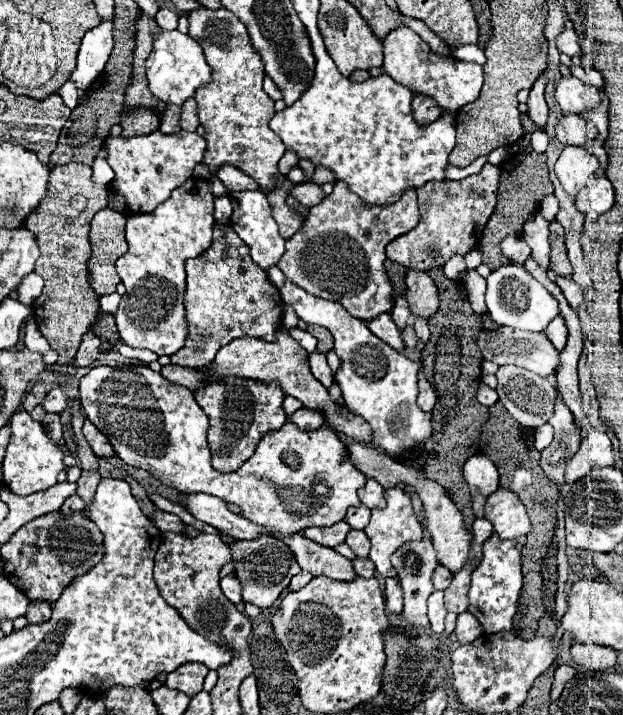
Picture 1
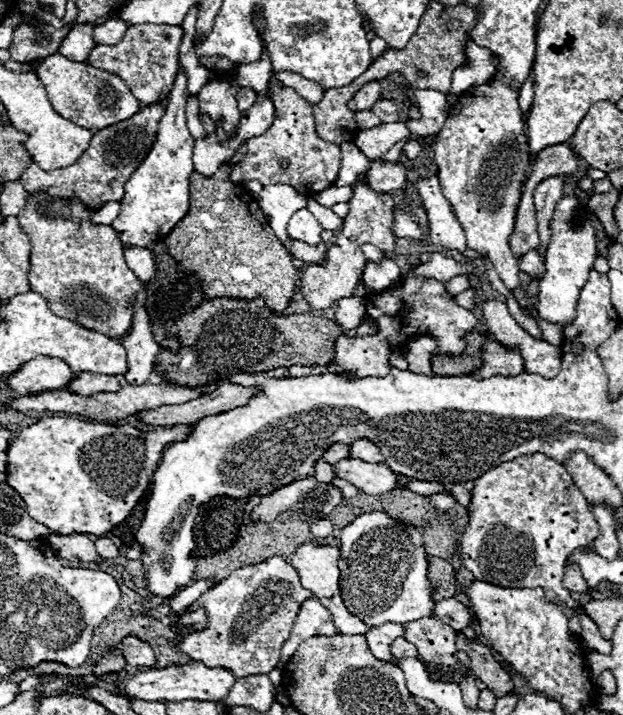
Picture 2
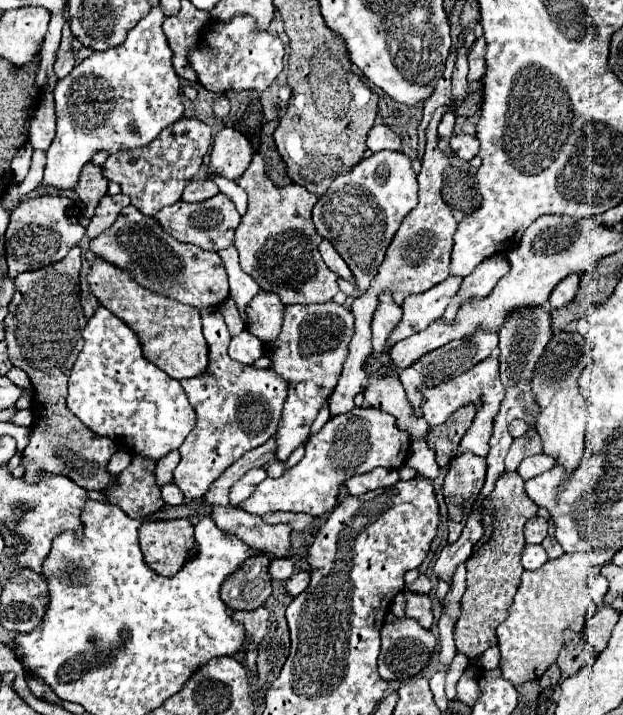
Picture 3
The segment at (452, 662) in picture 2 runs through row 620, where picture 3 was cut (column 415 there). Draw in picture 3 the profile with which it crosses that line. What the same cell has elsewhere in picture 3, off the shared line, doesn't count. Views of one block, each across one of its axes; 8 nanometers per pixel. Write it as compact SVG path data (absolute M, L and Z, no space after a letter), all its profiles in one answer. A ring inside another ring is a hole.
M372 370L372 378L364 390L364 400L368 406L374 406L398 418L396 424L400 426L400 430L408 432L410 440L424 438L424 434L428 432L428 422L420 420L414 414L414 408L406 398L406 390L398 378L376 376L376 372Z

